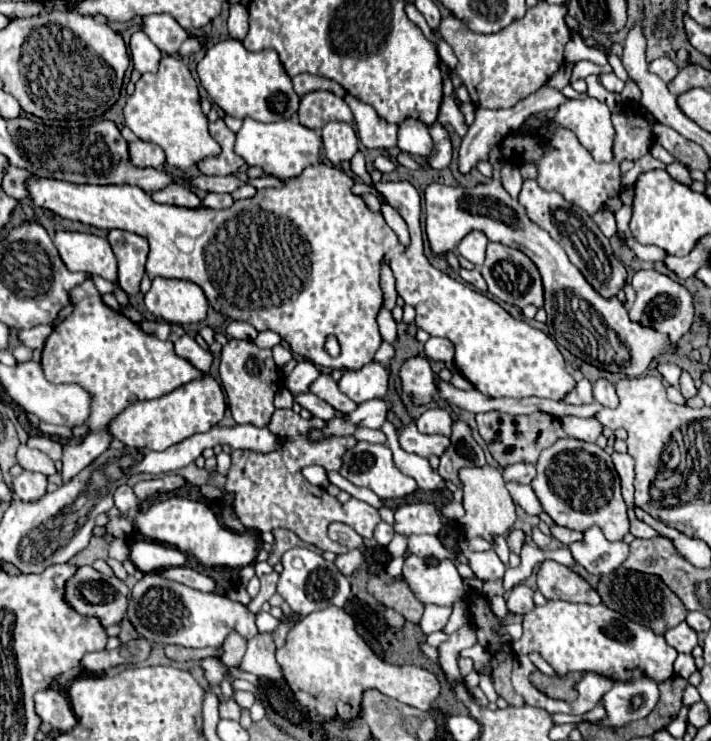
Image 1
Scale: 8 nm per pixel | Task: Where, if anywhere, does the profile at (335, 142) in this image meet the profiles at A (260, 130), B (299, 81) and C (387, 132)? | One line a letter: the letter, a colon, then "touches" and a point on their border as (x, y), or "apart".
A: touches (322, 143)
B: apart
C: touches (356, 133)

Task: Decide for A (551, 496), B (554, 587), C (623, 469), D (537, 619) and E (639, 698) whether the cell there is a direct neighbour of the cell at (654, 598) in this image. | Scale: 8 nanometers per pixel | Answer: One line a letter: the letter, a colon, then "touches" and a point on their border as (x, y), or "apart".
A: apart
B: touches (599, 595)
C: apart
D: touches (631, 619)
E: apart

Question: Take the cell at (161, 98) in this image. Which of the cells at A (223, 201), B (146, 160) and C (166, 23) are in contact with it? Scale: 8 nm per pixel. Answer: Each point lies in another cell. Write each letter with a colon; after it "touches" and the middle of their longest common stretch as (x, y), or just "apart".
A: apart
B: touches (158, 145)
C: touches (170, 54)

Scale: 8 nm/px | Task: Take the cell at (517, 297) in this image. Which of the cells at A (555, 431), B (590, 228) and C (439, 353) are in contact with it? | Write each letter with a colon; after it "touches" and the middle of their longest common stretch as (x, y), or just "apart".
A: apart
B: apart
C: apart

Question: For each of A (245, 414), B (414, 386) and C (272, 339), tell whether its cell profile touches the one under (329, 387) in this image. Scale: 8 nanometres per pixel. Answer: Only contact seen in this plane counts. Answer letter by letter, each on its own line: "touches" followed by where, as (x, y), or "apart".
A: apart
B: apart
C: apart

